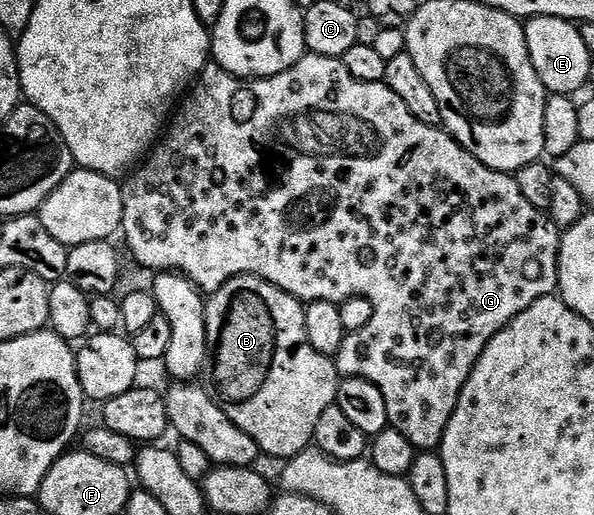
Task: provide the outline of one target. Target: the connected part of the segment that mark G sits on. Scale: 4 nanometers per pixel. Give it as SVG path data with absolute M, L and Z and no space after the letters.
M306 53L287 72L256 80L236 78L216 64L203 67L200 78L176 107L159 141L125 180L121 186L123 220L120 233L125 234L126 248L145 270L182 274L206 295L213 294L241 274L250 274L275 284L275 288L295 296L302 304L319 300L340 304L348 298L371 300L371 324L358 334L345 335L335 356L337 372L341 378L371 380L371 384L383 392L383 400L387 400L390 427L403 432L403 436L407 436L407 440L421 452L433 452L440 447L461 390L483 348L487 348L489 341L512 318L535 304L535 300L550 297L557 290L557 249L561 247L561 234L548 213L537 210L523 197L523 192L519 192L516 177L487 168L441 126L428 126L423 120L415 120L407 104L403 104L401 97L395 96L384 82L367 84L355 80L340 58Z

